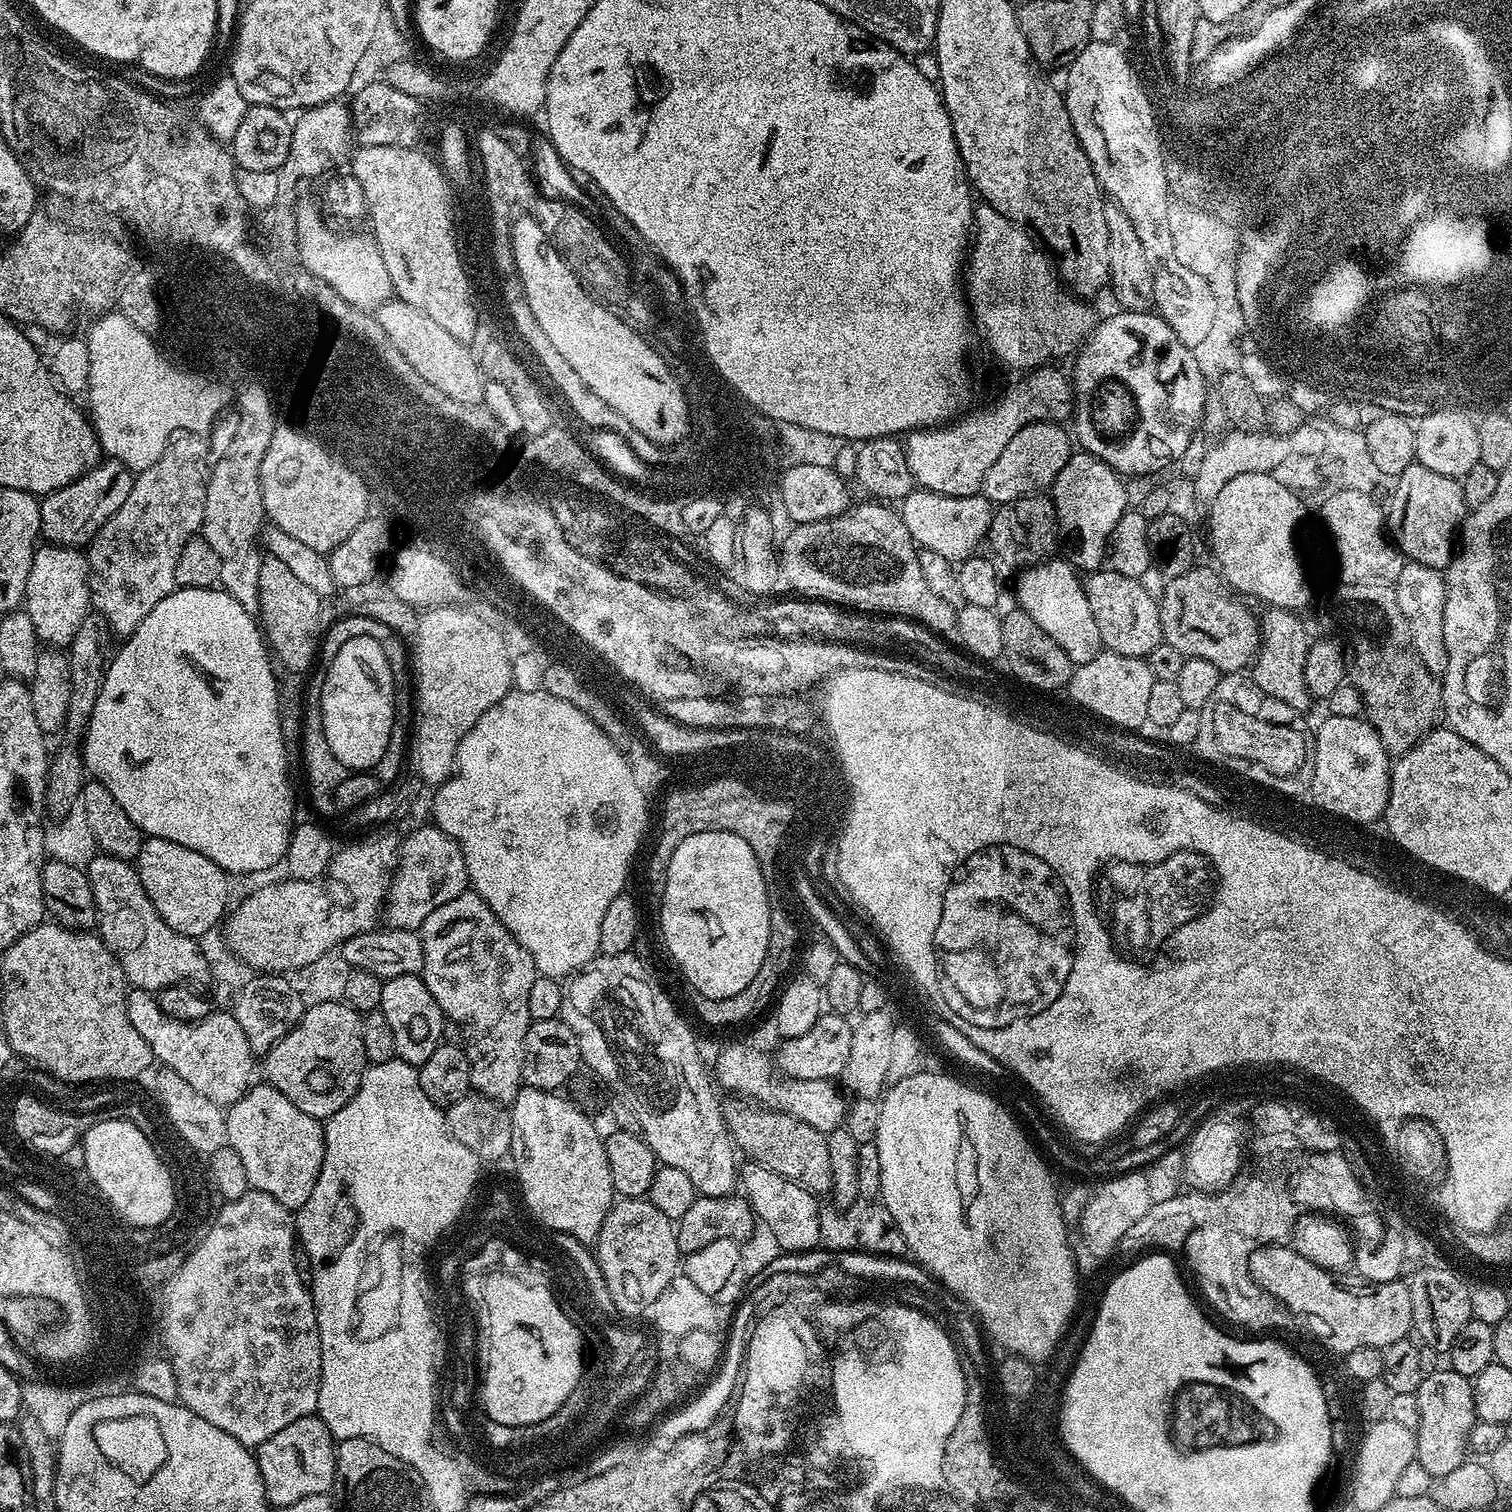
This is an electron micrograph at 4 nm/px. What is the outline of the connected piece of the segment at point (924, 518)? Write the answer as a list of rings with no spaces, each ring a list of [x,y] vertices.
[[[916,488],[901,501],[900,513],[917,545],[934,550],[956,564],[968,559],[979,549],[978,544],[985,541],[992,525],[994,506],[983,493],[952,497]]]

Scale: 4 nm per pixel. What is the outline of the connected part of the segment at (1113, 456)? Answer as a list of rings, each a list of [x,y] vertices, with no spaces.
[[[1116,310],[1113,316],[1099,321],[1088,339],[1075,353],[1076,365],[1070,369],[1072,389],[1075,392],[1075,439],[1079,447],[1091,456],[1097,456],[1114,471],[1128,476],[1144,476],[1175,465],[1182,458],[1190,438],[1201,427],[1203,408],[1210,389],[1192,349],[1187,348],[1170,330],[1170,326],[1155,311],[1129,312]]]

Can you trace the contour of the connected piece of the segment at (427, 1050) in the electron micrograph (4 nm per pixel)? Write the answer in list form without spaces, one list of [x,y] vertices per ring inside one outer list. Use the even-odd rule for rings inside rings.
[[[402,974],[382,983],[382,998],[379,1012],[386,1014],[386,1022],[394,1033],[394,1046],[399,1059],[417,1066],[426,1062],[430,1054],[442,1043],[444,1012],[438,1006],[434,994],[426,990],[423,975]]]

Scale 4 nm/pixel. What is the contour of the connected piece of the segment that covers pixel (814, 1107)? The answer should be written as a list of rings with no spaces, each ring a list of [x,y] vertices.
[[[732,1044],[729,1048],[721,1050],[720,1057],[716,1060],[714,1080],[715,1083],[717,1080],[726,1091],[736,1092],[732,1094],[737,1097],[747,1098],[757,1105],[790,1114],[794,1118],[806,1122],[806,1126],[814,1126],[814,1130],[825,1134],[841,1127],[846,1120],[845,1093],[839,1087],[836,1089],[832,1085],[835,1083],[831,1079],[794,1080],[781,1078],[774,1071],[773,1061],[769,1057],[767,1060],[758,1049],[747,1048],[744,1044]]]

